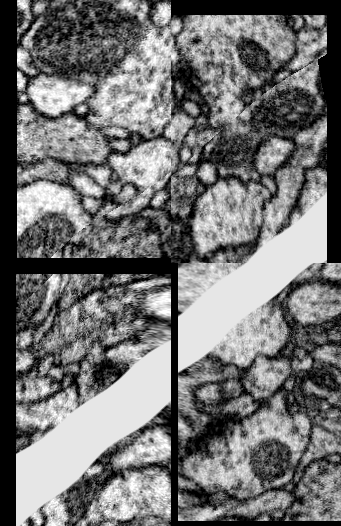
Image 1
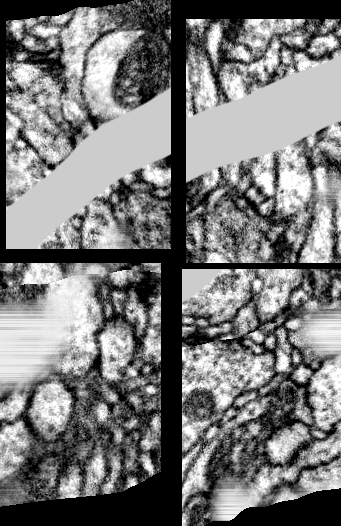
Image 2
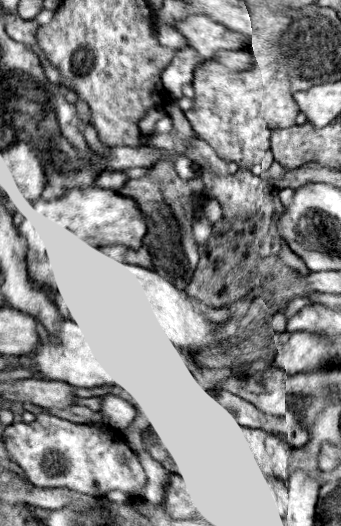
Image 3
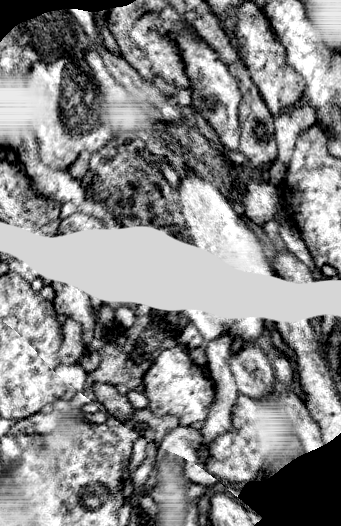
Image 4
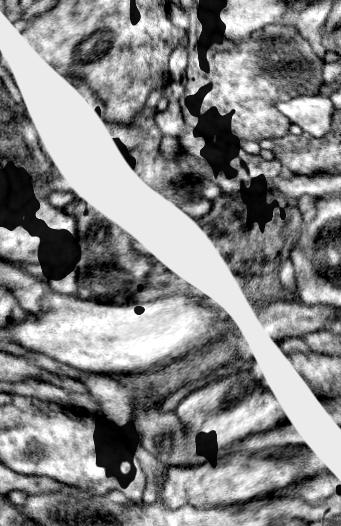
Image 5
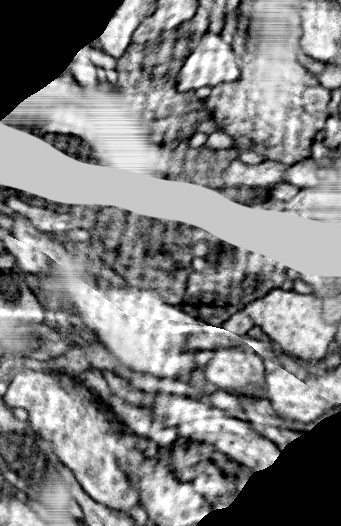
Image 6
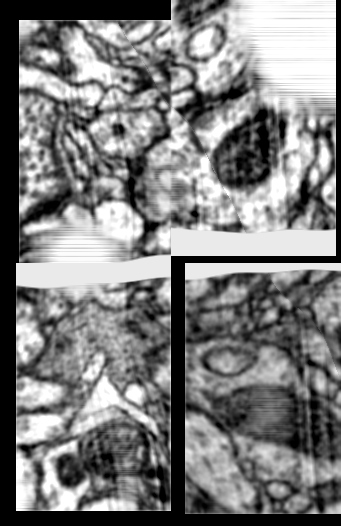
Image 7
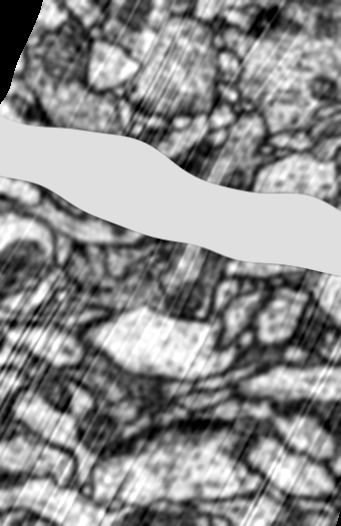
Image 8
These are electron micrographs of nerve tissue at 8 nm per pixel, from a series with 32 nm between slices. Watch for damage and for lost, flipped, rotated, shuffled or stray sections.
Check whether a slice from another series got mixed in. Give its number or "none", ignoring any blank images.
7

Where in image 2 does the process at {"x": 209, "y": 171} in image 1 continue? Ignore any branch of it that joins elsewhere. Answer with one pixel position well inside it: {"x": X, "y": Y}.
{"x": 301, "y": 374}

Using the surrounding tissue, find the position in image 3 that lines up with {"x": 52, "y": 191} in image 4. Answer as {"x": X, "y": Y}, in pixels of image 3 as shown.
{"x": 297, "y": 173}

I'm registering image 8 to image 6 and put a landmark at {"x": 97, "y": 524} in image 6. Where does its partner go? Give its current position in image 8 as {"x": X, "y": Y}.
{"x": 242, "y": 518}

